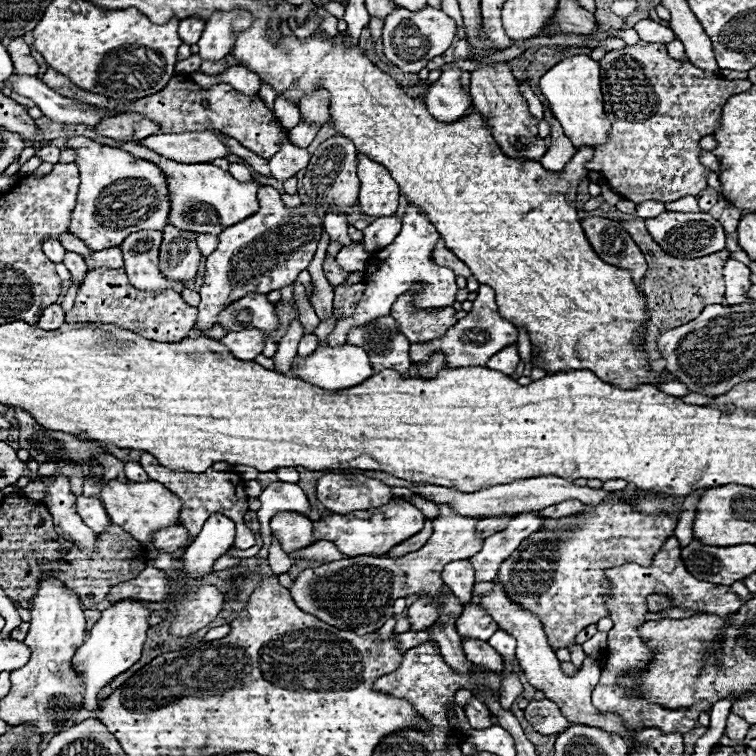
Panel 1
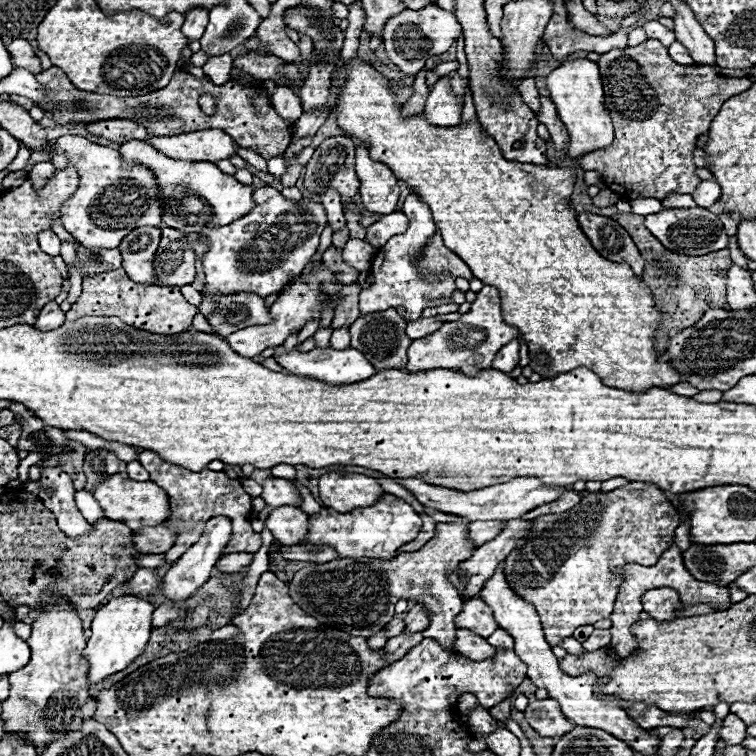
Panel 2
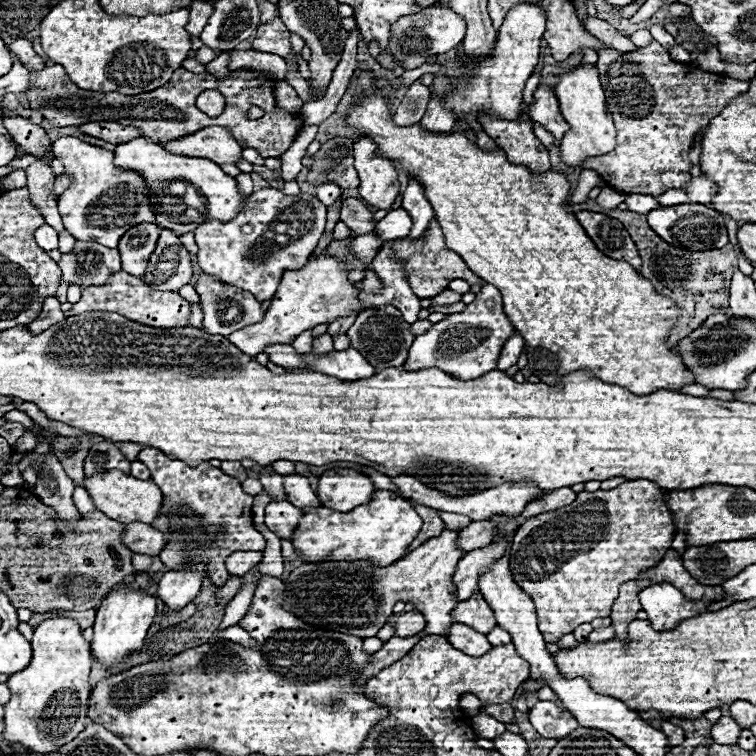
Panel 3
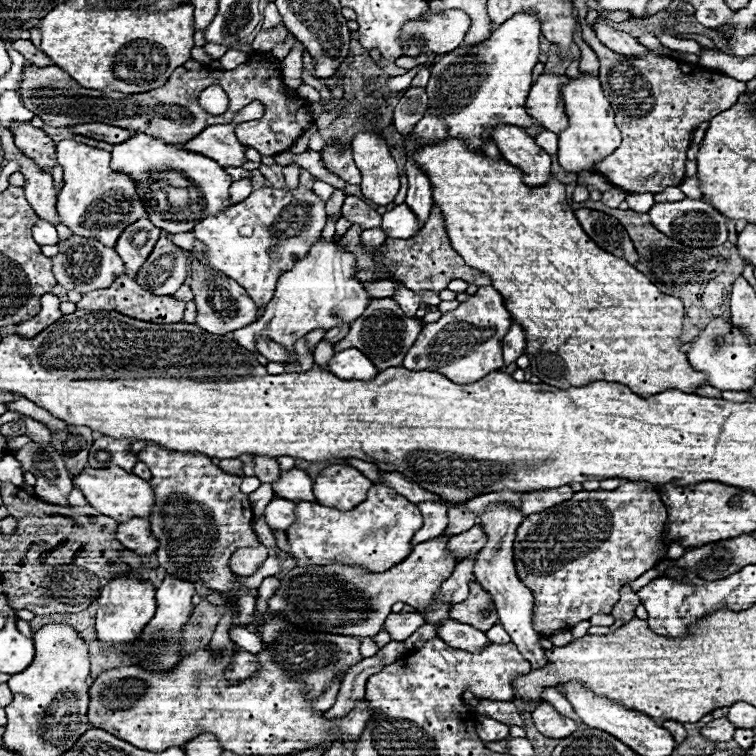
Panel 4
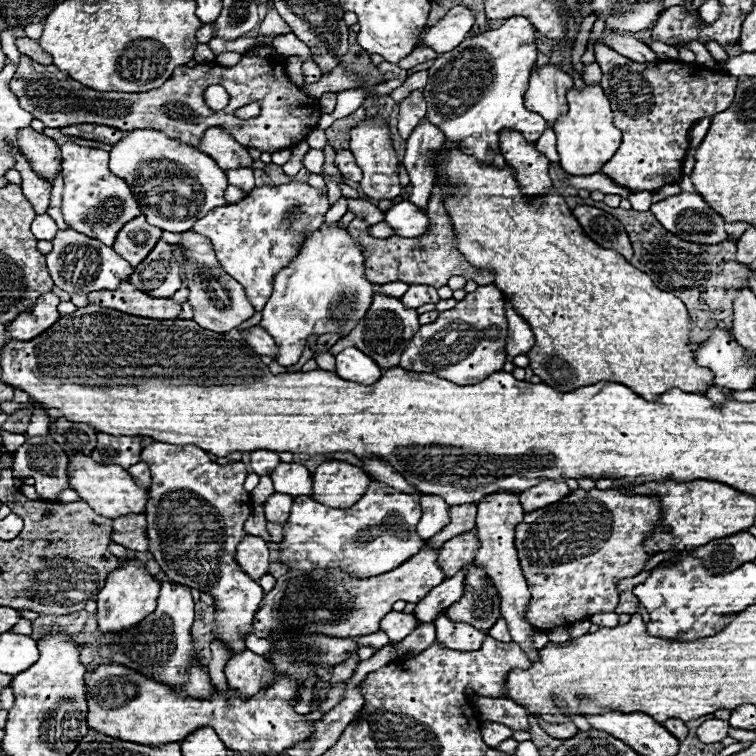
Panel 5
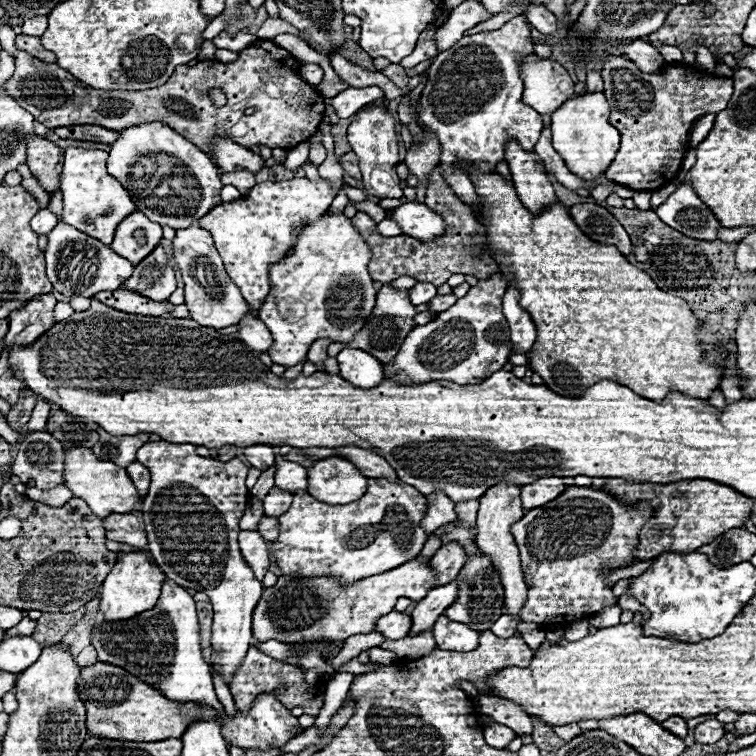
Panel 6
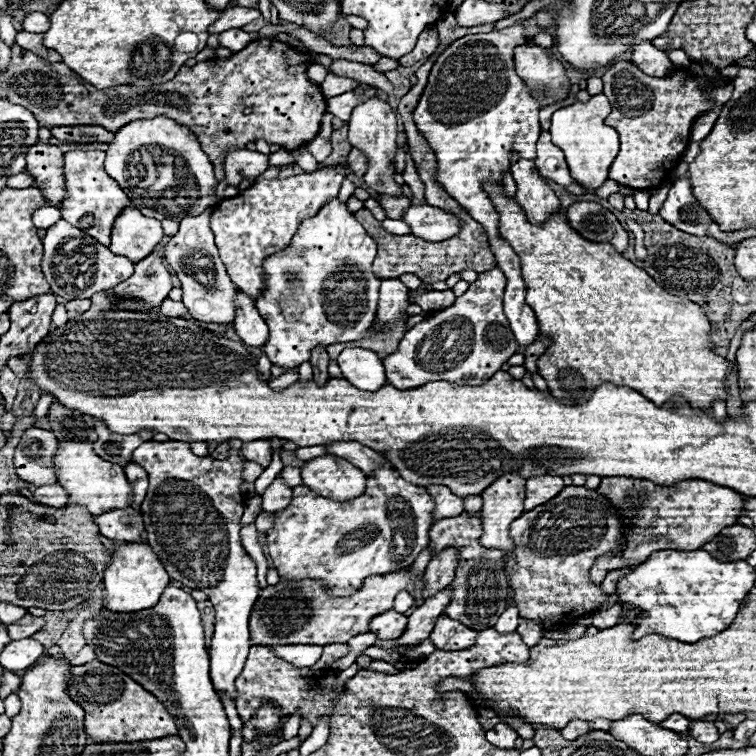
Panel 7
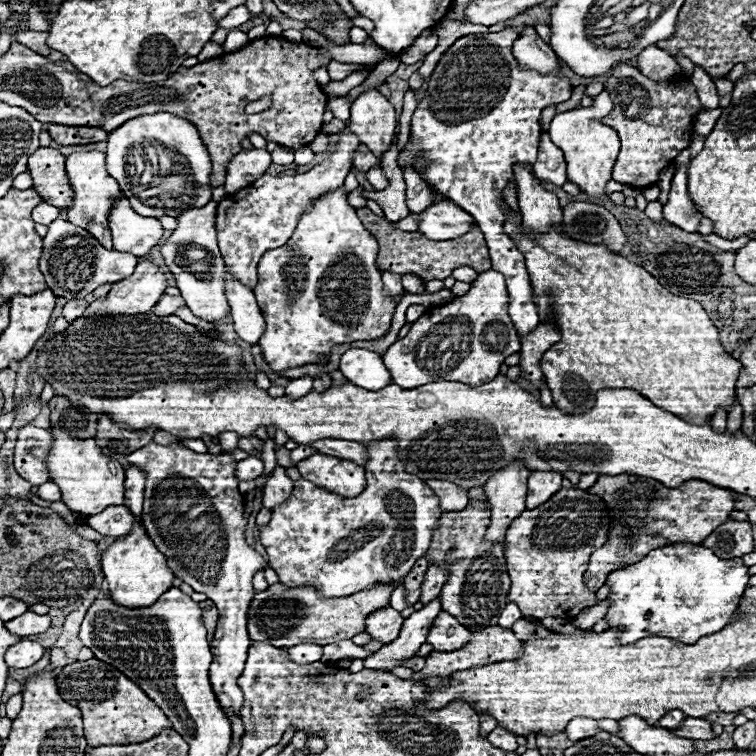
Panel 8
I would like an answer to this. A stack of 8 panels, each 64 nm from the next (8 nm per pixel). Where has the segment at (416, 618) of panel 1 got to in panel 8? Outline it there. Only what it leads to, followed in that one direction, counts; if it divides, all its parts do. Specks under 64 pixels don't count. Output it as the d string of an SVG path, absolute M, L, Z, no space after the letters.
M382 608L366 618L366 632L372 636L372 640L388 644L400 634L402 622L404 618L400 616L400 612L396 612L394 608Z

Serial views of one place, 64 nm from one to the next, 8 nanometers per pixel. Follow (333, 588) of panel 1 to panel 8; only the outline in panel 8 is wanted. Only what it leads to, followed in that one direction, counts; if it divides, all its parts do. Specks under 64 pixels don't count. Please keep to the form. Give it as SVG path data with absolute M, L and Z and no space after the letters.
M278 582L254 596L248 610L248 634L254 642L266 642L276 648L290 648L304 642L326 646L348 640L364 632L364 620L368 614L390 606L390 596L400 584L402 582L376 584L370 590L360 590L346 598L324 598L314 586L290 588Z

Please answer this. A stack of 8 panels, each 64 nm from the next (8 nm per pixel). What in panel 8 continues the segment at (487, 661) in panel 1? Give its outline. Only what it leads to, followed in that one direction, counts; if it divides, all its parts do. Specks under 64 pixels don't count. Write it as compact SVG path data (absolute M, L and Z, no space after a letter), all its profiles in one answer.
M442 610L438 614L438 618L434 620L426 642L432 644L434 650L452 652L452 650L464 648L464 644L468 644L470 636L472 636L472 632L468 628L464 628L458 620L454 620L452 616L448 616L448 612Z

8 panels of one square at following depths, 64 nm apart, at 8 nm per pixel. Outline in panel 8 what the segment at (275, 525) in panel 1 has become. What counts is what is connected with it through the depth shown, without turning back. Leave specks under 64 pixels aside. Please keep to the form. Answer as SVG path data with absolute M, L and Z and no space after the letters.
M278 466L274 470L274 474L270 476L270 480L266 482L264 490L262 490L262 506L272 510L276 508L278 504L284 504L284 500L292 494L292 480L286 476L286 468Z

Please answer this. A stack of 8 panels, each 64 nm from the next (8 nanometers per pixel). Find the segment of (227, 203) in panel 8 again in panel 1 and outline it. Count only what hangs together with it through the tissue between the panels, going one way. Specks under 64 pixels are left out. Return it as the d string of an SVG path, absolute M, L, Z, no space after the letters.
M260 186L258 190L260 210L218 234L218 248L206 258L206 280L202 286L202 300L198 304L196 334L216 326L220 310L240 300L250 292L268 294L290 286L302 270L306 270L316 254L316 246L322 234L322 220L316 216L316 208L298 206L286 208L280 194L272 186Z

